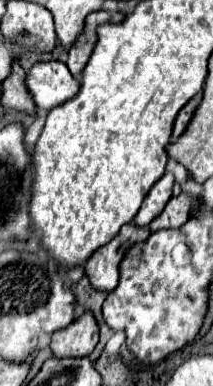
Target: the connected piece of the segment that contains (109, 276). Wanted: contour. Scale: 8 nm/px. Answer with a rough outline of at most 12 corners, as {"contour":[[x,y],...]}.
{"contour":[[127,223],[111,243],[85,263],[91,285],[113,291],[119,261],[131,243],[145,241],[147,229]]}

